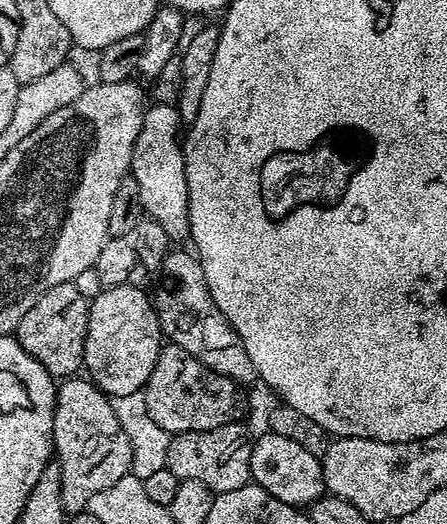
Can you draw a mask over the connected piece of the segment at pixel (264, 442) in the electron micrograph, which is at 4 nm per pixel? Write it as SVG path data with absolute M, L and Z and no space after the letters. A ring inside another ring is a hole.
M272 433L264 434L261 436L258 434L253 445L251 463L252 482L256 483L258 487L267 489L267 493L279 497L279 501L294 505L310 505L321 496L324 496L327 491L327 484L325 481L325 469L319 456L307 449L303 449L303 445L299 445L299 441L291 441L291 437L279 437Z

